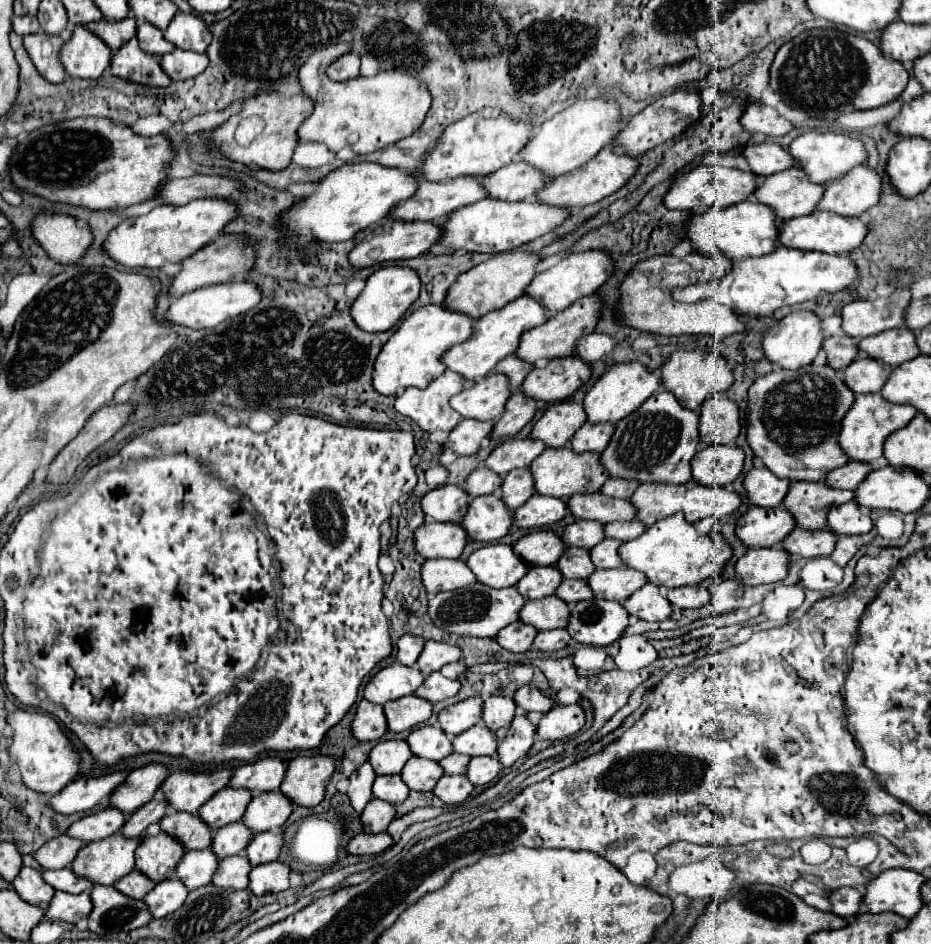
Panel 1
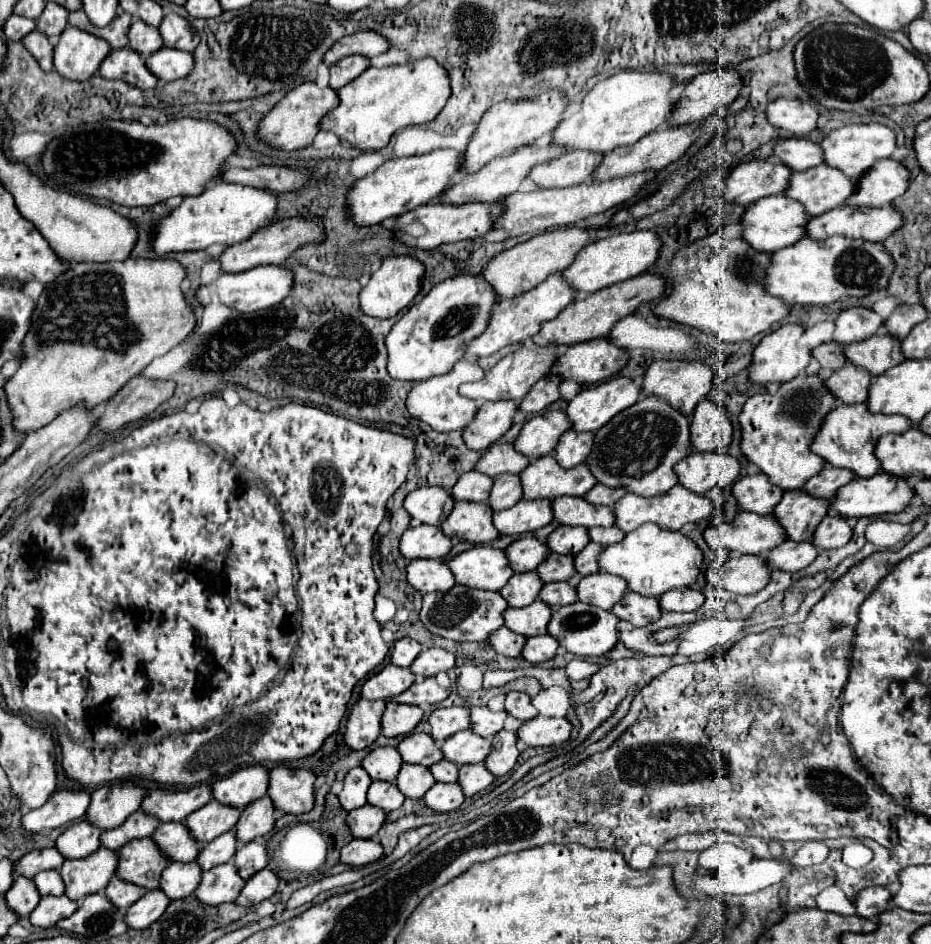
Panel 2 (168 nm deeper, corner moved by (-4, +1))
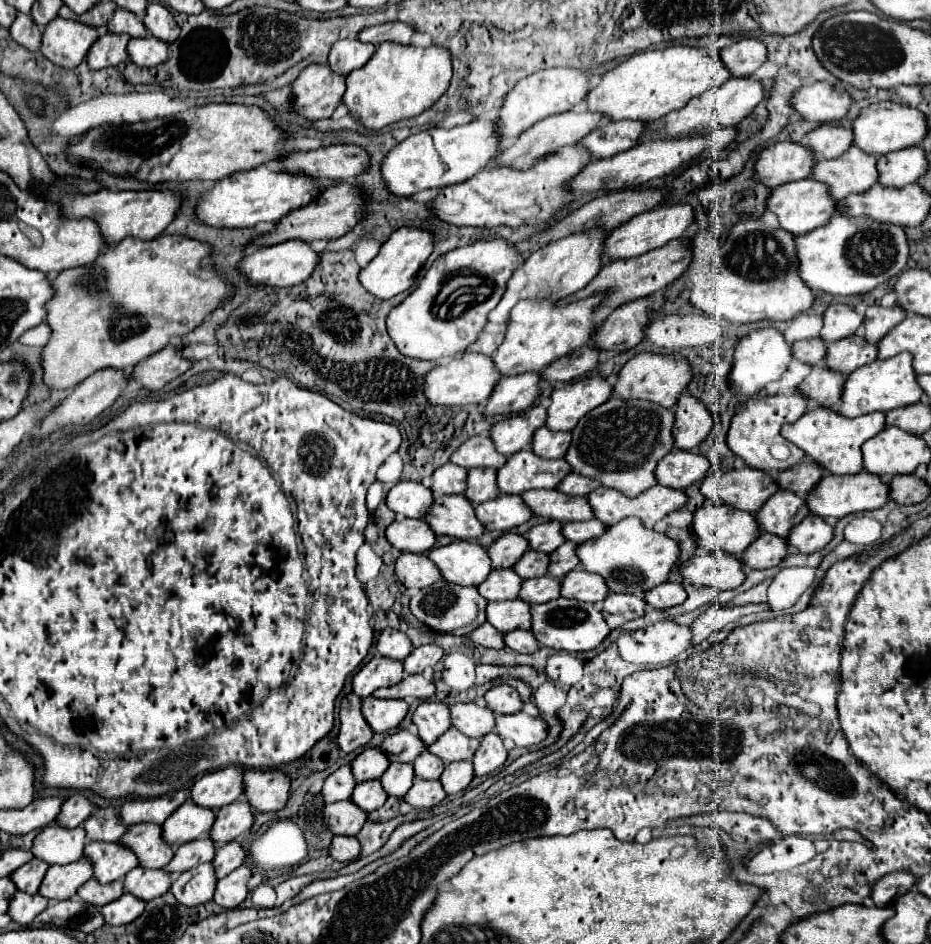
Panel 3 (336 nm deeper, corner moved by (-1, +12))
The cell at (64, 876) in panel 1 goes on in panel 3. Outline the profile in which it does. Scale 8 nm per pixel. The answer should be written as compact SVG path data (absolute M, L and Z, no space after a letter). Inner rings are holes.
M33 858L31 862L27 862L15 870L15 874L11 874L11 880L19 886L19 890L35 894L35 892L39 892L39 886L45 878L47 868L49 868L47 862L39 862L39 858Z

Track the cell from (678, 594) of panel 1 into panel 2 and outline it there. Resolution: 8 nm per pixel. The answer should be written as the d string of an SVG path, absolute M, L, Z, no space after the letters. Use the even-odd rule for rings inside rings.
M680 589L680 591L668 591L658 597L660 609L662 611L672 611L672 613L688 613L688 611L698 611L704 601L704 595L696 589Z

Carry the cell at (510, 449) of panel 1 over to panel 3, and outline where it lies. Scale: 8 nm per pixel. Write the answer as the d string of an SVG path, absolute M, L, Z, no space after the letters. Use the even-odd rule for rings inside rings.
M473 436L465 444L461 444L461 448L451 456L451 462L463 468L479 468L479 466L499 468L503 466L503 462L507 462L507 456L497 452L489 436Z

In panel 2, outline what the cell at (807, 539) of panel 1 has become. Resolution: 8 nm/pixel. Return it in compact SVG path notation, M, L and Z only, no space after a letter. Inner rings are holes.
M784 541L782 545L778 545L766 555L766 563L768 567L794 573L794 571L808 567L816 557L818 557L818 549L810 549L810 541L806 543Z

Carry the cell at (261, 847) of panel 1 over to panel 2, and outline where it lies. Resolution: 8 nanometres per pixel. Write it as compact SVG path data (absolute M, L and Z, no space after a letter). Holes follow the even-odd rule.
M262 841L246 843L246 845L238 847L238 851L234 853L234 867L238 869L238 875L244 881L250 879L256 871L264 869L266 865L268 865L268 853L266 853L266 845Z

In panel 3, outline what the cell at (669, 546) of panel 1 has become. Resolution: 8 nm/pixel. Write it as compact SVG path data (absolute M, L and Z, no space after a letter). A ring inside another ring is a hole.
M625 518L605 530L603 536L579 544L577 556L585 570L597 572L607 580L611 592L643 596L657 584L667 582L673 566L679 560L679 544L663 532L649 530L639 518Z

